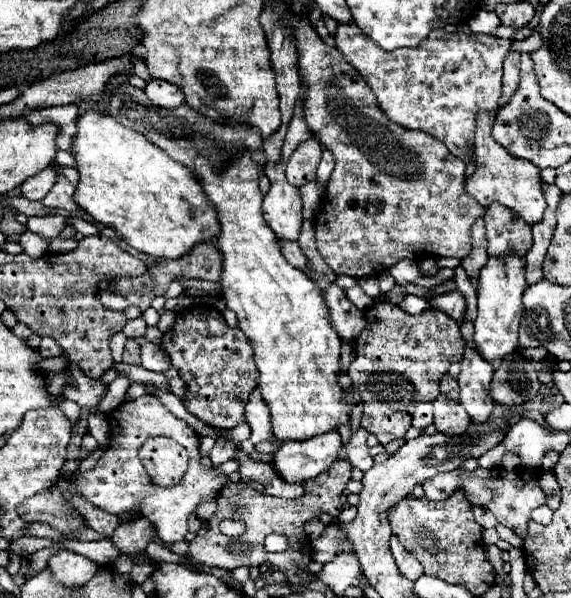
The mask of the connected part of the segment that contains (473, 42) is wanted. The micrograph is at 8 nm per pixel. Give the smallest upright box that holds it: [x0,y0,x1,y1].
[336,24,510,164]

